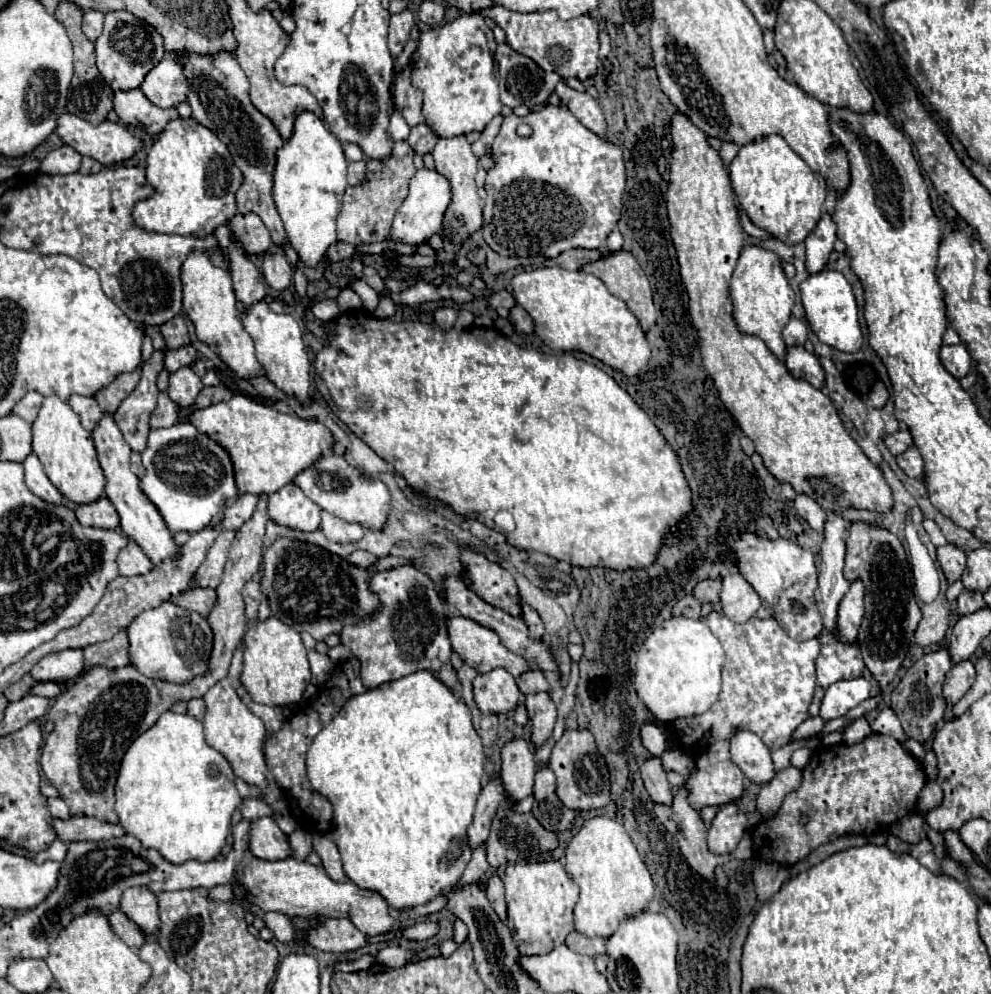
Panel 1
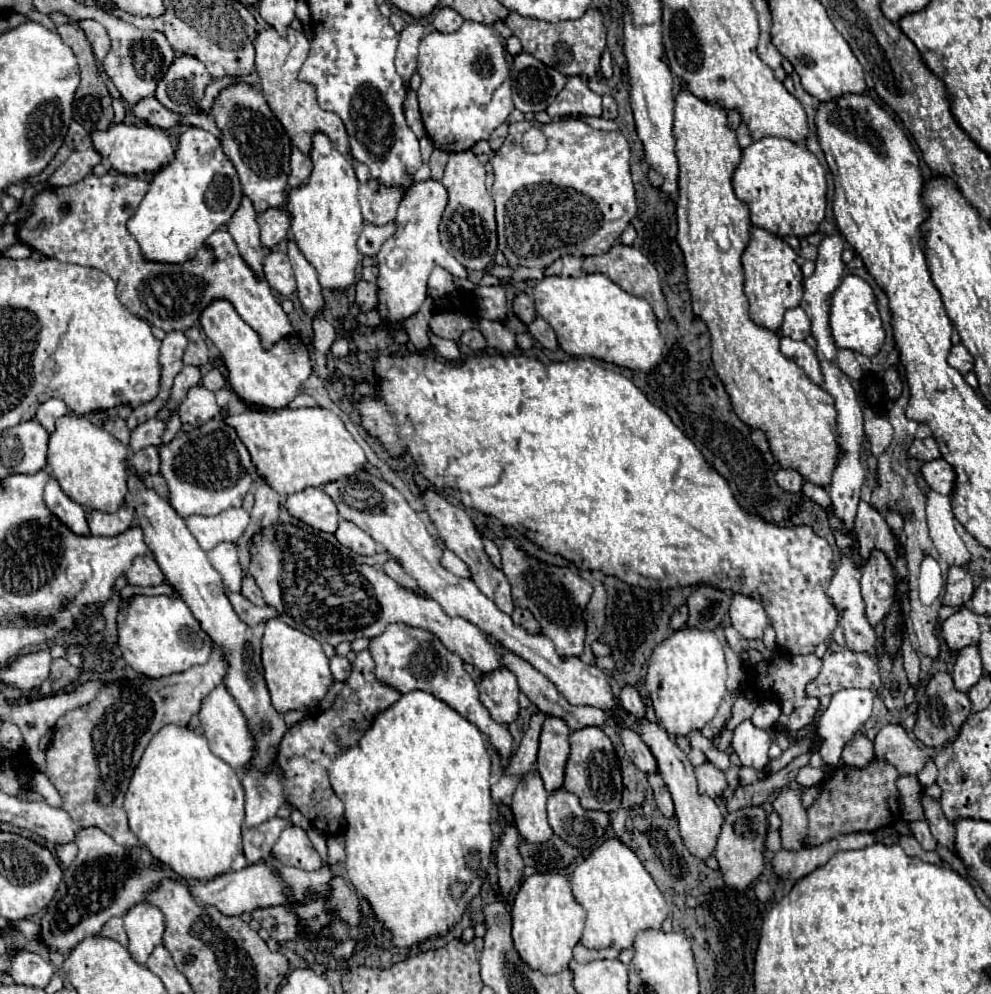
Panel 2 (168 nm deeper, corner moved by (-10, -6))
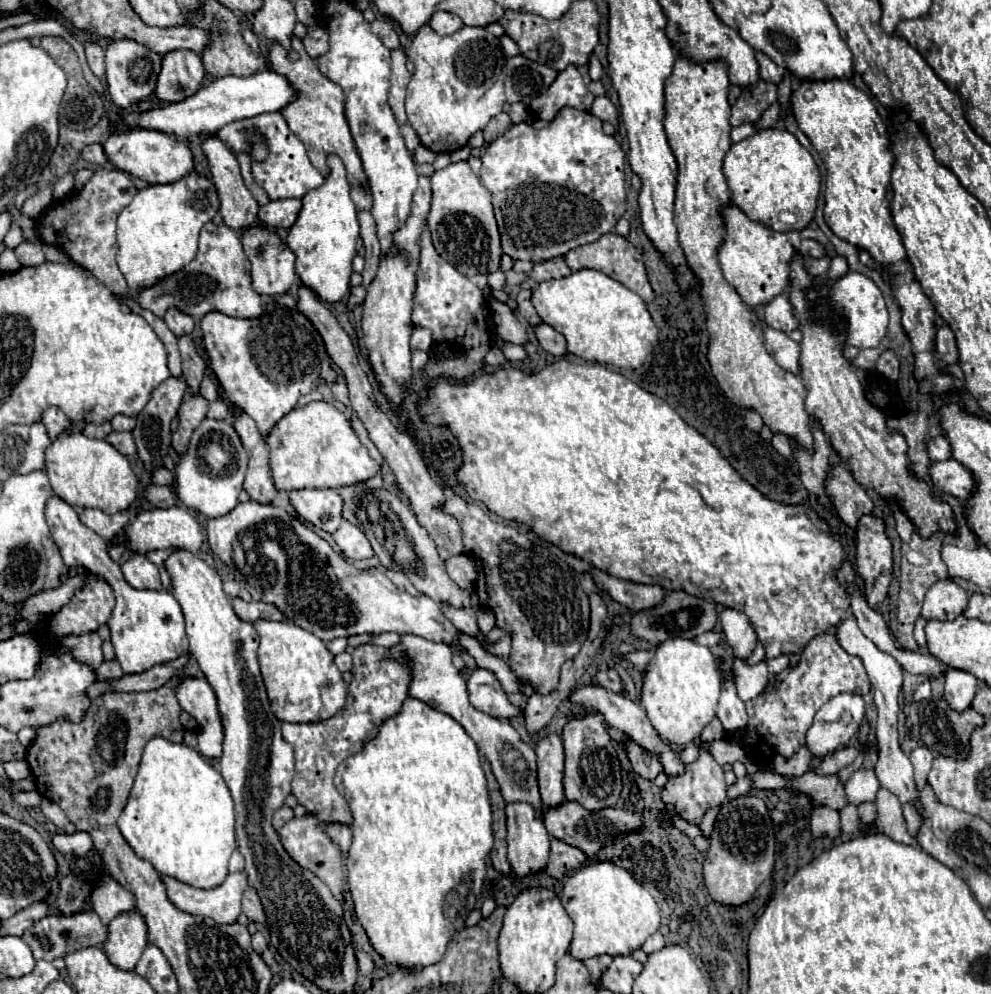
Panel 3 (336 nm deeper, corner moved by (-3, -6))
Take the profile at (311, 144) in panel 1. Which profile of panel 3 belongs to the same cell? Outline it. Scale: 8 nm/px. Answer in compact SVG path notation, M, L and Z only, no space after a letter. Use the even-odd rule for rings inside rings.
M328 154L326 164L330 174L320 188L314 188L302 196L302 210L288 232L286 244L296 254L296 274L300 276L302 284L312 288L322 302L332 304L350 292L352 258L356 256L358 240L358 218L356 206L350 198L350 184L346 180L342 160L336 154Z

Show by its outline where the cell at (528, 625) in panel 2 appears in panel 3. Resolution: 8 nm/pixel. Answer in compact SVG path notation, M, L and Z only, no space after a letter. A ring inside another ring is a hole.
M496 626L486 634L486 638L490 640L490 646L492 646L492 648L488 648L490 654L500 656L500 658L510 654L510 644L512 644L512 634L510 632L504 632L502 628Z

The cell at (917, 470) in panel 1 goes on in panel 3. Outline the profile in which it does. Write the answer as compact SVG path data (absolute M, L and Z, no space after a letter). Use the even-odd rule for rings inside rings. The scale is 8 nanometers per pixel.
M954 458L944 462L932 462L930 478L940 492L952 494L958 500L968 500L974 490L974 478L968 468L964 468Z

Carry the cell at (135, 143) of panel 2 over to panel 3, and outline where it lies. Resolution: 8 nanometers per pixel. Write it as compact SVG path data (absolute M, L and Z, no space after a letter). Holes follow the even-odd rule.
M132 128L124 132L110 132L106 140L102 142L104 154L108 160L122 172L142 178L148 184L166 184L182 178L194 168L192 152L184 142L178 142L174 136L166 136L158 130L146 130L146 128Z

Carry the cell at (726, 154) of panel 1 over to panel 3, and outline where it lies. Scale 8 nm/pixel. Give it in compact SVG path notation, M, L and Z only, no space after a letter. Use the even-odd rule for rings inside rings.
M760 80L752 90L740 94L736 104L732 106L730 124L740 126L746 122L756 122L772 102L776 102L776 86L766 80Z

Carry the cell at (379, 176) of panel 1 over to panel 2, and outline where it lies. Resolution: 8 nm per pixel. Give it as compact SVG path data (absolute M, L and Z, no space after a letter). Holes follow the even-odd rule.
M365 222L363 232L359 236L359 242L357 242L359 252L365 256L375 256L379 252L379 248L383 246L383 242L391 236L391 232L395 232L395 224L373 226L373 224Z

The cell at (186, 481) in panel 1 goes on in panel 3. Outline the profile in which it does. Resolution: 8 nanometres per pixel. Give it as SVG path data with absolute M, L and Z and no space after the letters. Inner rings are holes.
M206 418L194 430L188 450L178 458L172 492L184 506L196 510L204 518L220 518L238 504L238 494L242 492L242 482L246 476L246 464L248 454L234 426L226 420Z

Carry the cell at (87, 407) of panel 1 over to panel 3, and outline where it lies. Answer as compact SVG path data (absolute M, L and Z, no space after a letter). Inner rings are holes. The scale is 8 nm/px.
M118 414L118 416L114 416L112 420L110 420L110 424L112 424L112 430L116 430L116 432L126 432L126 430L132 430L134 428L134 418L130 418L130 416L122 416L122 414Z

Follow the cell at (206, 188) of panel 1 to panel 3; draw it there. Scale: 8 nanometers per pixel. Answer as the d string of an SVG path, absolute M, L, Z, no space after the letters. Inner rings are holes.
M192 170L176 182L150 184L118 216L118 266L132 288L146 288L182 270L198 250L198 234L220 210L220 198L210 178Z

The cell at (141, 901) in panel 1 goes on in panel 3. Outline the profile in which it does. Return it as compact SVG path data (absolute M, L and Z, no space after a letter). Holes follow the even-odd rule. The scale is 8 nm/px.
M122 912L108 924L108 940L104 942L104 952L112 964L122 970L134 970L146 944L148 944L148 926L140 912Z

